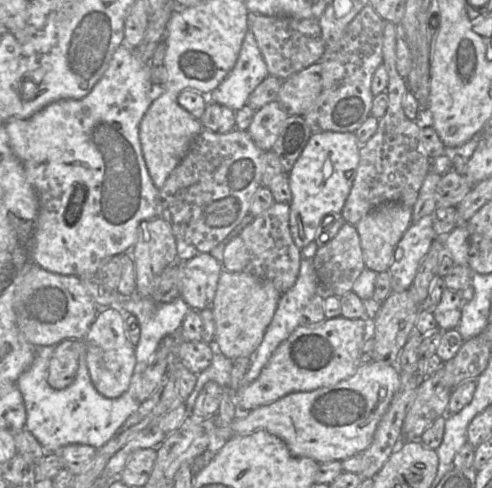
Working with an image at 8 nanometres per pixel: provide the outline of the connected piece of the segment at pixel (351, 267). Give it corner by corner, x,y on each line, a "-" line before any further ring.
345,222
331,240
318,248
313,257
313,265
319,293
322,295
331,294
340,298
352,291
355,281
365,269
360,237
356,227

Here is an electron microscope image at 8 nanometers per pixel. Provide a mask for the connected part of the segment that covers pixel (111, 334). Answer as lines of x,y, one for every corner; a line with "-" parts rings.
109,308
99,312
83,339
90,379
95,389
106,398
118,398
128,390
136,365
135,345
126,335
120,310

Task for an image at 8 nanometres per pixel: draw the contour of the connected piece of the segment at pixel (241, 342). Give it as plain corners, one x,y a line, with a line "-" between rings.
223,269
210,306
216,330
214,340
208,344
232,361
240,357
250,357
261,344
280,297
281,293
268,280
259,279
246,272
233,273

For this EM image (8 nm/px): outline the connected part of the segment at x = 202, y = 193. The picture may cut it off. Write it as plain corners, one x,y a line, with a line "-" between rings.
203,128
186,156
159,189
161,218
170,225
175,239
183,239
199,253
210,253
220,244
249,214
252,197
262,186
263,153
247,130
234,129
227,133
217,133

